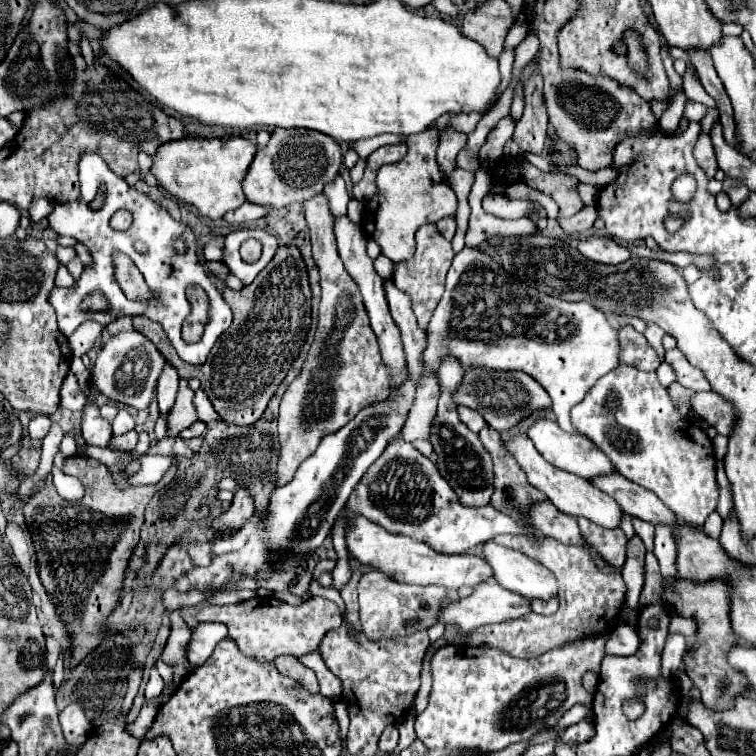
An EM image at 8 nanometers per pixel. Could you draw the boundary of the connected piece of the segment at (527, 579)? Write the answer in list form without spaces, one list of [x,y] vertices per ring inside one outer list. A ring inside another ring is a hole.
[[[493,541],[483,545],[483,555],[485,561],[493,567],[495,579],[501,587],[515,591],[527,599],[549,601],[553,597],[559,597],[555,575],[535,559],[529,559],[515,549],[501,547]]]

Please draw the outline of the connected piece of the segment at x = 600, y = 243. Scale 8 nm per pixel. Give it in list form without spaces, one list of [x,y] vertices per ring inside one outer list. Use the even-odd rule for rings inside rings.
[[[593,235],[589,239],[581,239],[577,249],[587,259],[591,259],[595,263],[605,263],[605,265],[619,265],[631,257],[631,253],[625,247],[617,245],[611,237]]]

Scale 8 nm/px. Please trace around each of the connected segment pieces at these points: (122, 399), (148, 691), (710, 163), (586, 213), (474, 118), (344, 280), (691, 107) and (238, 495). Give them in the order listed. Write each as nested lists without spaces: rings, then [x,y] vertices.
[[[125,331],[113,335],[97,353],[91,383],[113,401],[131,405],[135,409],[147,409],[155,395],[157,381],[163,367],[165,367],[163,355],[145,335],[139,335],[137,331]]]
[[[153,667],[153,669],[151,669],[149,683],[147,683],[147,687],[145,687],[145,699],[147,699],[147,701],[157,699],[157,697],[161,695],[161,691],[163,691],[163,679],[161,679],[161,675],[157,673],[157,667]]]
[[[700,133],[693,155],[699,163],[699,167],[703,167],[703,171],[707,171],[707,179],[713,179],[715,173],[717,173],[717,159],[715,159],[711,137],[707,133]]]
[[[585,205],[577,215],[569,217],[569,219],[559,219],[559,225],[563,227],[565,233],[585,235],[585,233],[589,233],[589,229],[593,227],[597,217],[599,217],[597,205]]]
[[[479,113],[455,115],[455,117],[451,117],[451,119],[447,121],[447,127],[455,129],[455,131],[459,131],[459,133],[469,135],[469,133],[475,129],[475,125],[477,125],[477,121],[479,121],[479,119],[481,119],[481,115],[479,115]]]
[[[325,193],[303,203],[305,221],[311,233],[313,259],[321,275],[321,303],[315,341],[303,363],[301,373],[289,385],[279,409],[281,459],[277,463],[277,483],[293,479],[299,463],[315,453],[321,439],[349,423],[363,407],[389,397],[389,369],[383,365],[375,333],[371,331],[359,287],[349,277],[339,259],[333,237],[333,215]]]
[[[691,101],[691,103],[685,105],[685,117],[689,117],[695,123],[701,123],[701,119],[705,117],[705,113],[707,113],[707,107],[703,103]]]
[[[239,487],[235,491],[235,499],[233,503],[219,515],[219,519],[215,519],[215,527],[219,527],[221,531],[233,531],[235,527],[243,527],[243,523],[247,523],[247,519],[253,515],[253,499],[249,495],[247,489]]]

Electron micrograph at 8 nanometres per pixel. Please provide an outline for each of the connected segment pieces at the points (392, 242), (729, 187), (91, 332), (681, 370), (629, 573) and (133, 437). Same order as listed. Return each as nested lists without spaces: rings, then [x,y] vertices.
[[[437,129],[409,135],[405,143],[407,155],[401,161],[383,165],[379,169],[379,193],[371,199],[371,203],[367,203],[363,217],[363,229],[381,245],[383,255],[387,255],[393,263],[411,259],[411,255],[415,253],[415,233],[423,223],[437,223],[439,219],[455,217],[457,211],[457,197],[453,189],[445,183],[443,173],[439,171],[435,161]]]
[[[727,179],[723,181],[723,191],[729,195],[729,199],[731,199],[733,205],[739,205],[739,203],[745,201],[747,195],[749,195],[749,189],[747,189],[743,183],[739,183],[739,185],[733,187],[733,183],[727,183]]]
[[[85,321],[71,337],[69,337],[69,347],[73,351],[73,357],[83,357],[95,343],[95,339],[101,335],[101,325],[95,321]]]
[[[671,349],[665,351],[665,361],[675,369],[677,373],[677,381],[693,391],[709,391],[711,385],[707,383],[703,371],[699,371],[695,365],[689,363],[689,359],[679,351],[679,349]]]
[[[639,537],[629,539],[627,543],[627,561],[623,567],[623,579],[627,581],[629,593],[627,593],[627,605],[631,611],[639,609],[639,595],[643,591],[645,583],[645,545]]]
[[[129,431],[125,435],[113,435],[109,449],[117,451],[117,453],[127,453],[137,445],[137,431]]]

